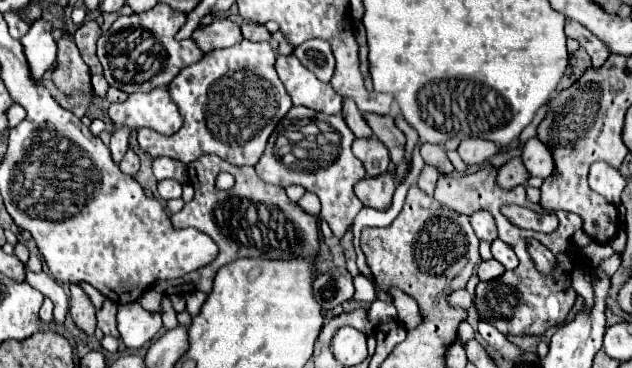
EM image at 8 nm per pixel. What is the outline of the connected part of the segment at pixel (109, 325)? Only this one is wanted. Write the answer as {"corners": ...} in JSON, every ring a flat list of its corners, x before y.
{"corners":[[106,300,104,306,96,312,96,318,98,318,98,328,104,334,110,334,110,336,118,338,118,330,116,330,116,308,118,308,116,302]]}

